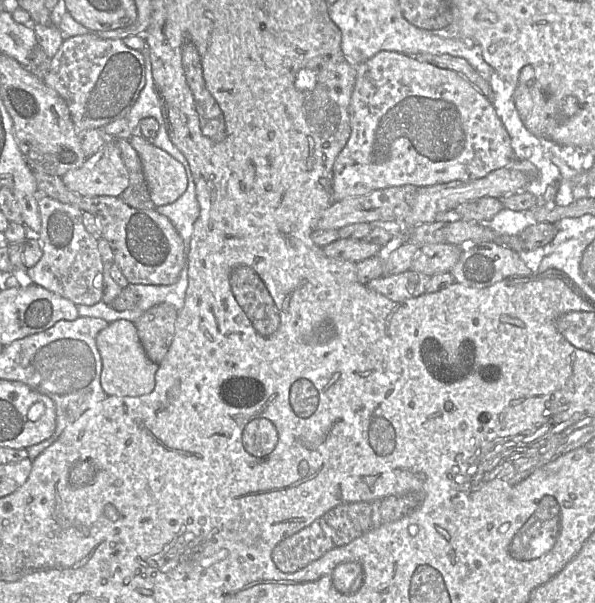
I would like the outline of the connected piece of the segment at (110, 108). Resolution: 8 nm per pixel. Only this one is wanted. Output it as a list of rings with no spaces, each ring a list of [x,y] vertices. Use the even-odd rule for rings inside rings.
[[[95,32],[65,38],[51,58],[43,82],[66,102],[77,131],[102,129],[107,124],[125,118],[145,85],[144,53],[127,47],[121,39],[102,39]]]

